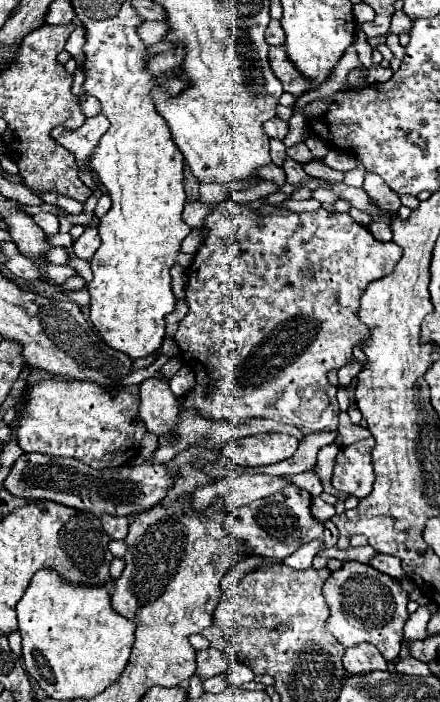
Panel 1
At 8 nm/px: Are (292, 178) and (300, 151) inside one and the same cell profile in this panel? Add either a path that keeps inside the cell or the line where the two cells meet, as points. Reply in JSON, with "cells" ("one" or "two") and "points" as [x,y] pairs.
{"cells":"two","points":[[286,155],[289,155],[294,161],[296,161],[296,163],[302,165]]}

